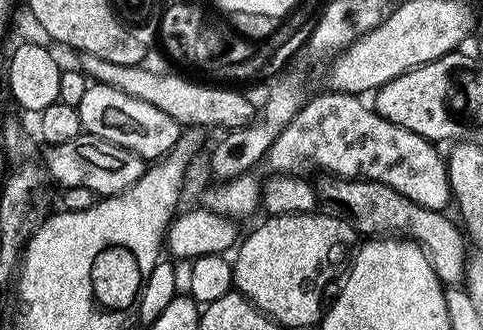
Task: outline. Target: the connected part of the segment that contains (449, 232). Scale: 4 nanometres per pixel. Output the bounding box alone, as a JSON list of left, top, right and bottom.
[316,175,467,287]

